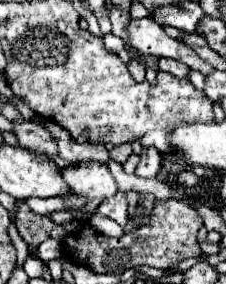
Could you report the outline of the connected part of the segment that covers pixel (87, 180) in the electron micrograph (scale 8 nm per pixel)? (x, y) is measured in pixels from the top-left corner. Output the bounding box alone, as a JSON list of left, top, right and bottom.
[62,161,118,199]

